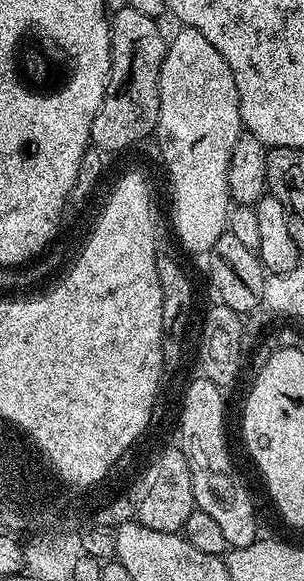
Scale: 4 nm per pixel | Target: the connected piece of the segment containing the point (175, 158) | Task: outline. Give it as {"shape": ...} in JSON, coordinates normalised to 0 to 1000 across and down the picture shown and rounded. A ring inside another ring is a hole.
{"shape":[[[609,46],[592,52],[553,72],[543,86],[543,100],[536,102],[536,115],[530,117],[530,134],[516,148],[523,150],[523,205],[530,207],[530,243],[539,244],[539,256],[556,284],[566,286],[569,305],[553,317],[569,325],[569,394],[582,399],[582,408],[595,413],[595,422],[622,435],[684,437],[694,425],[707,425],[707,411],[720,411],[720,404],[747,399],[753,386],[753,367],[760,361],[760,348],[753,343],[753,324],[747,322],[747,287],[760,281],[760,260],[773,253],[773,246],[799,232],[799,217],[793,213],[793,186],[786,184],[786,164],[773,150],[773,129],[760,129],[760,115],[747,115],[747,102],[734,102],[734,95],[720,95],[720,88],[707,88],[707,81],[694,81],[694,74],[681,74],[681,67],[668,67],[668,60],[655,53]]]}

